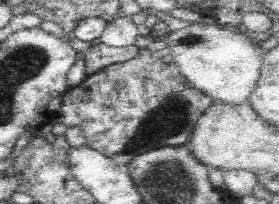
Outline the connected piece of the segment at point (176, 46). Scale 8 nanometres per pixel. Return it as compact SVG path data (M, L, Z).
M195 24L168 32L165 39L170 55L192 86L224 102L246 102L259 76L262 54L253 41L232 27Z

